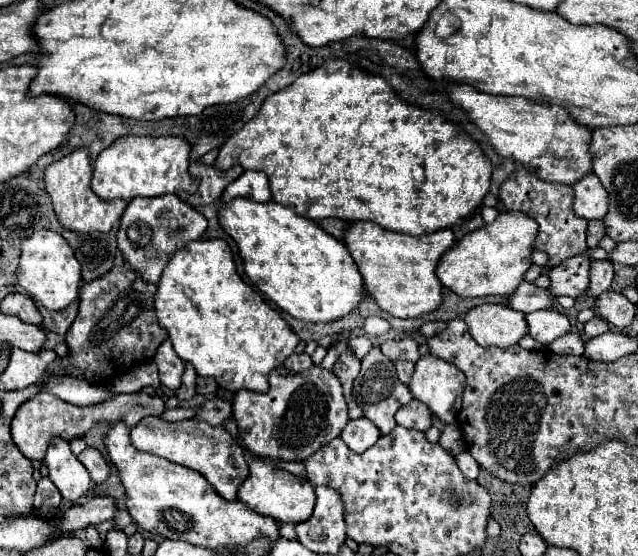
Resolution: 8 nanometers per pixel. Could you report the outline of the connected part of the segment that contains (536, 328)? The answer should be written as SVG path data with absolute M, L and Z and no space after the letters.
M553 309L529 313L527 325L529 325L529 335L543 345L549 345L555 339L559 339L561 335L571 331L569 319L561 311L553 311Z

